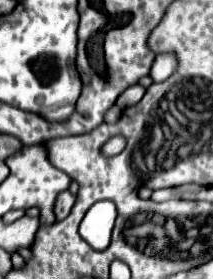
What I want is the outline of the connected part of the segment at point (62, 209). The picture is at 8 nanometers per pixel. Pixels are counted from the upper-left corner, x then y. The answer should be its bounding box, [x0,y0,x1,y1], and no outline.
[55,190,75,220]

